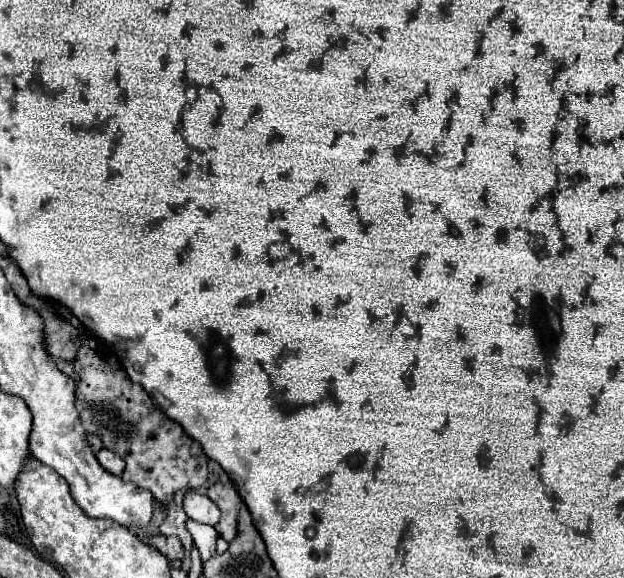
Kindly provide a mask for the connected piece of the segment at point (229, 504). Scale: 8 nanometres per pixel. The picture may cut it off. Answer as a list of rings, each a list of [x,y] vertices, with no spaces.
[[[214,484],[208,488],[208,498],[220,508],[220,522],[214,526],[216,532],[226,540],[232,542],[236,538],[236,524],[238,524],[238,508],[240,496],[232,484]]]

